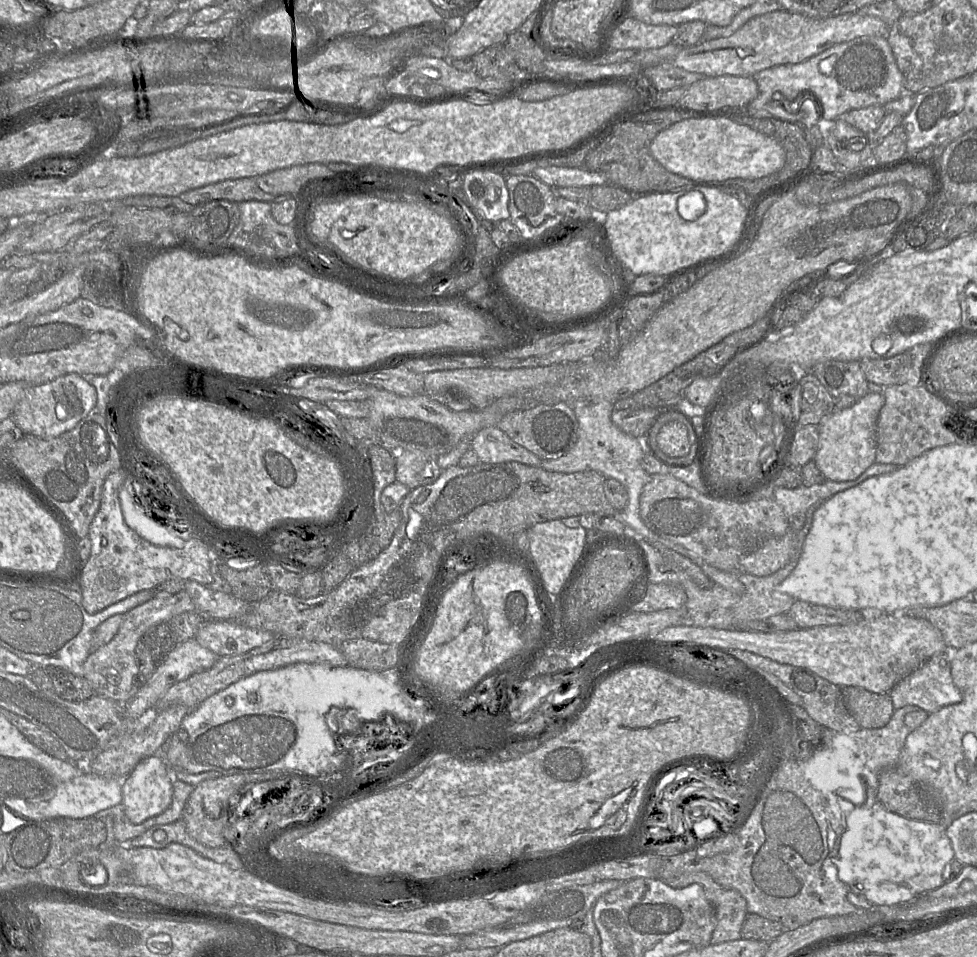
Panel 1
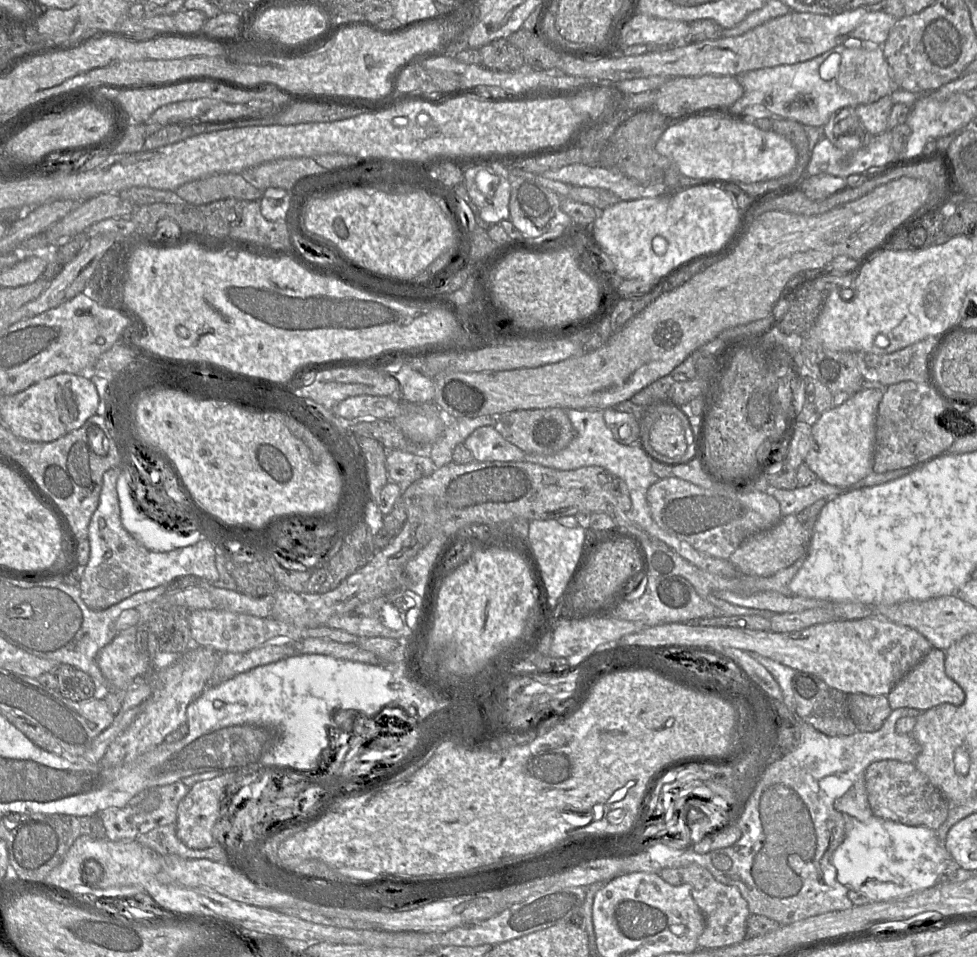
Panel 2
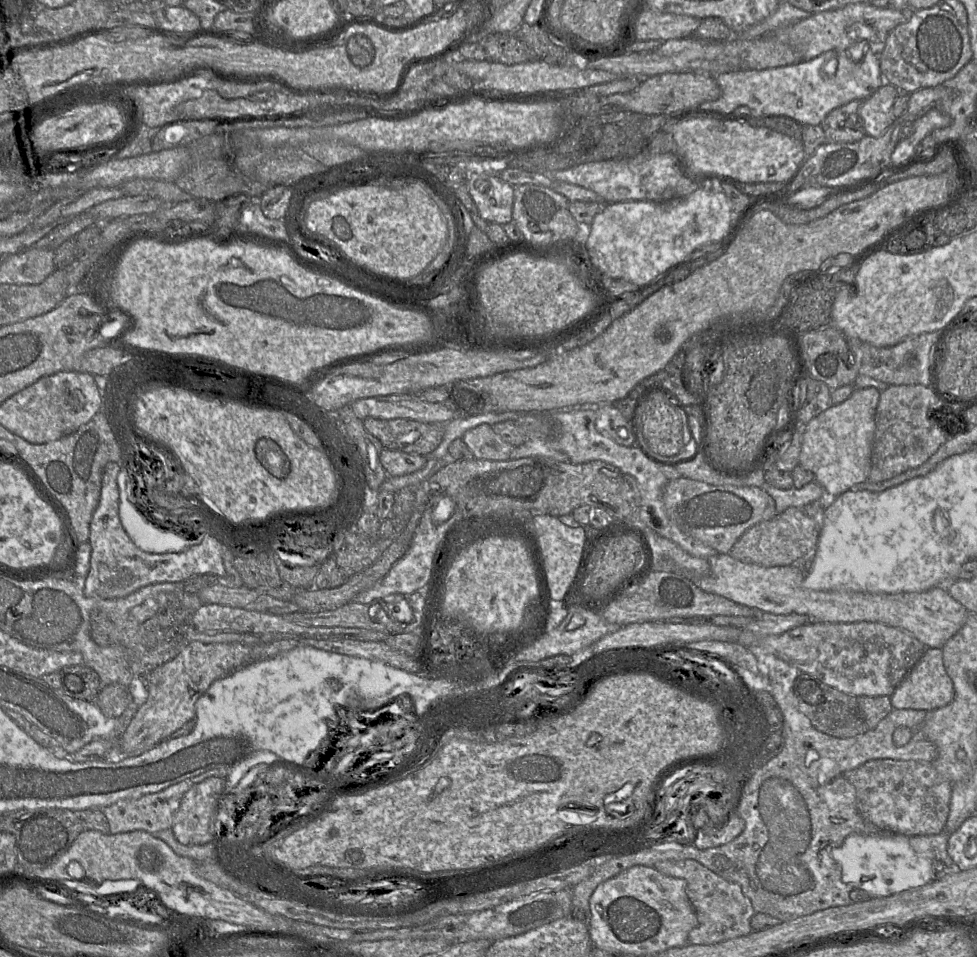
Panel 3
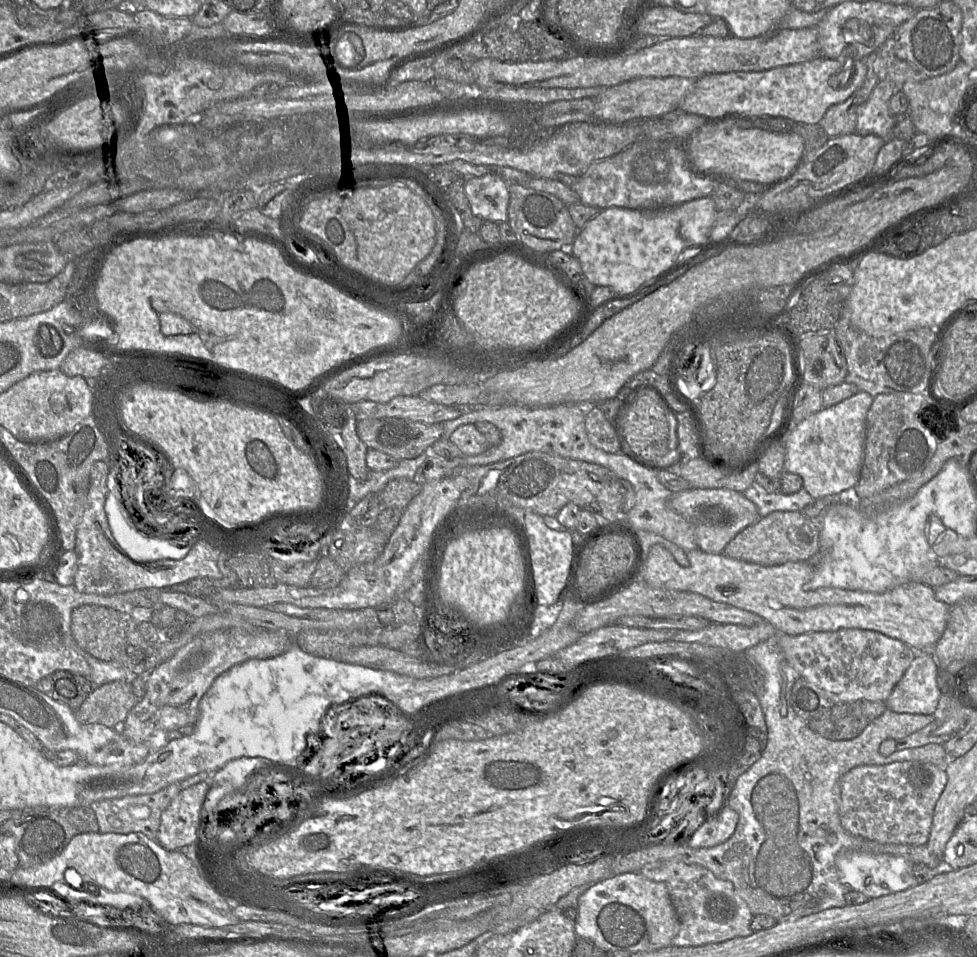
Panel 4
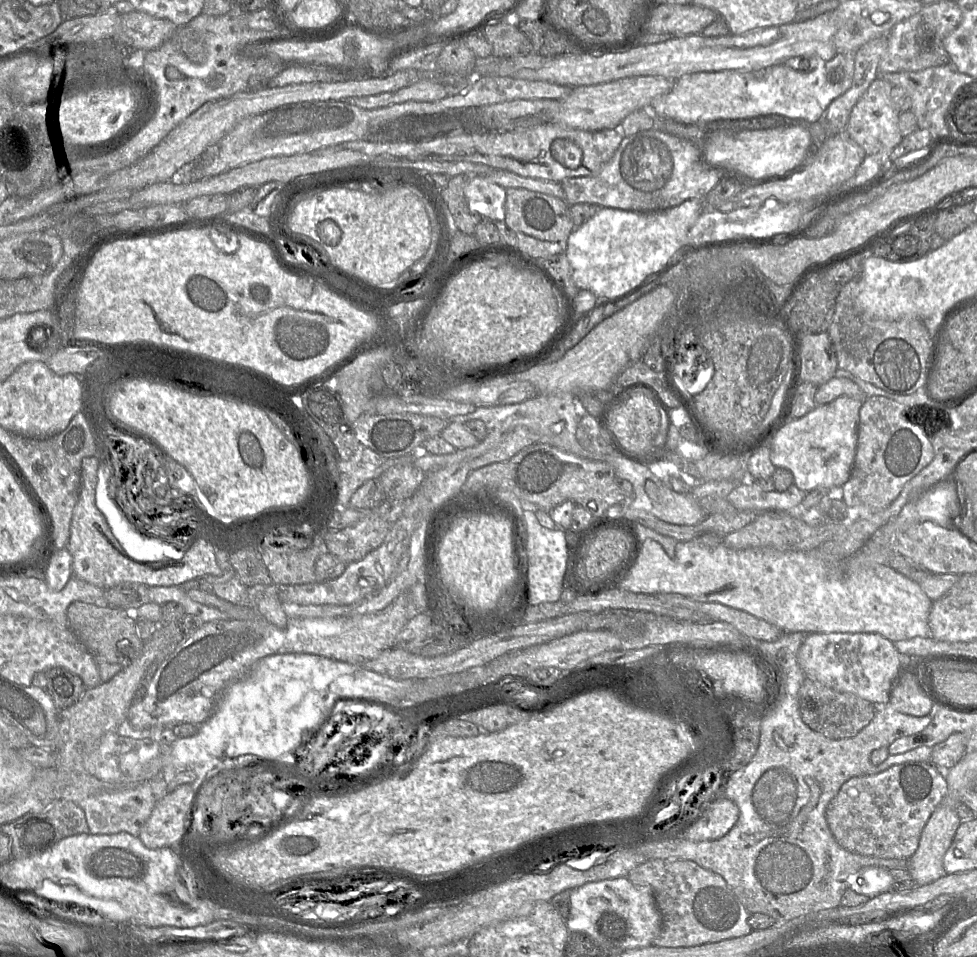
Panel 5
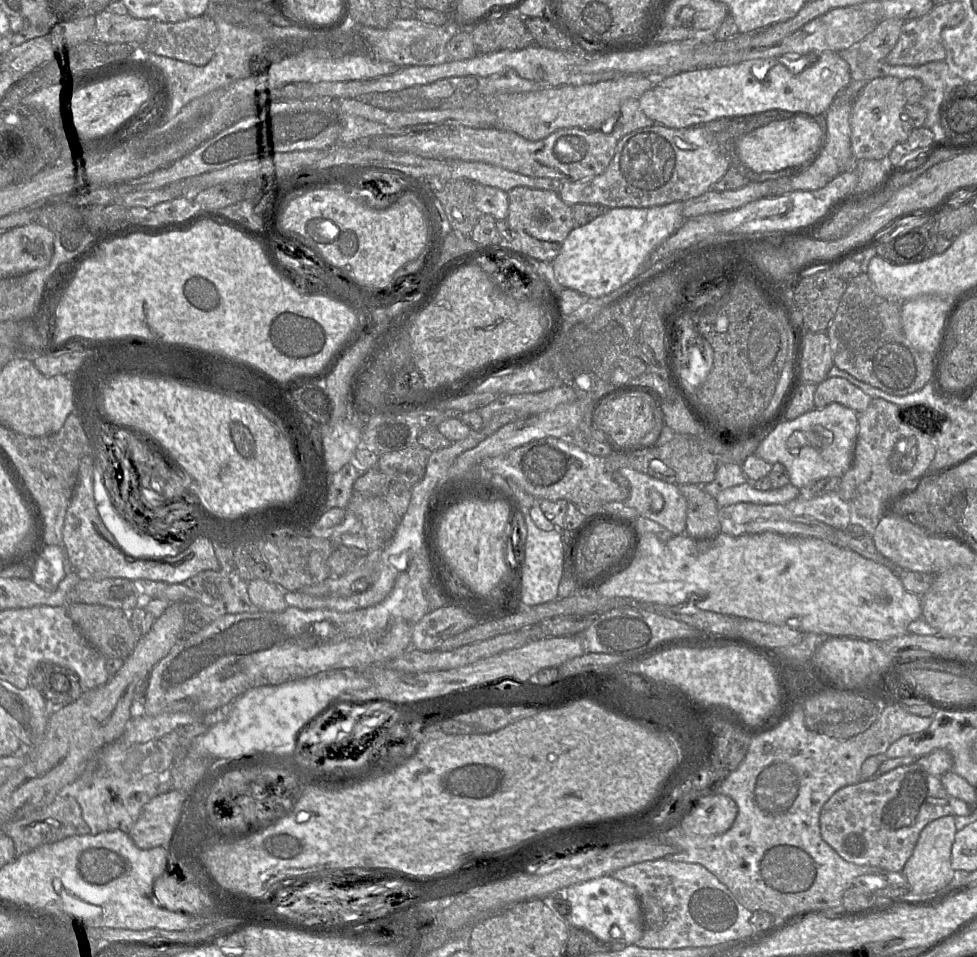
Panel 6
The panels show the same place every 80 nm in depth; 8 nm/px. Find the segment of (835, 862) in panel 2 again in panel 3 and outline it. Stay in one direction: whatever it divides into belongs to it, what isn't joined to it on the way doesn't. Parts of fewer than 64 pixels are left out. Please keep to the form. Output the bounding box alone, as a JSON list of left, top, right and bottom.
[831,834,932,897]

